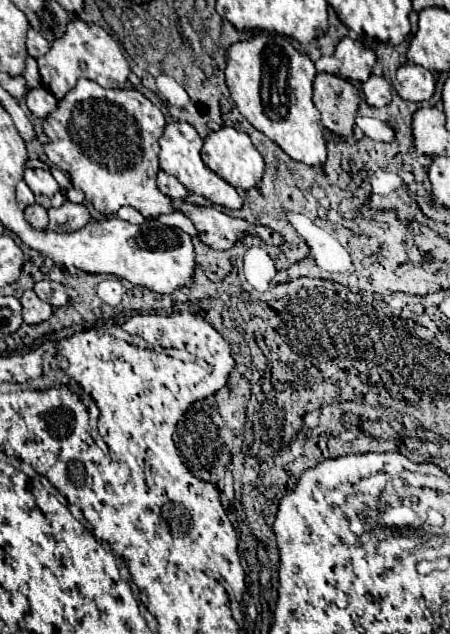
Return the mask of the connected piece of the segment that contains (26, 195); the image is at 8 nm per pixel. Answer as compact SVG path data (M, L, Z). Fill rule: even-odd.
M19 181L17 183L17 203L19 203L19 209L25 209L27 205L33 205L35 203L33 191L27 187L25 181Z

